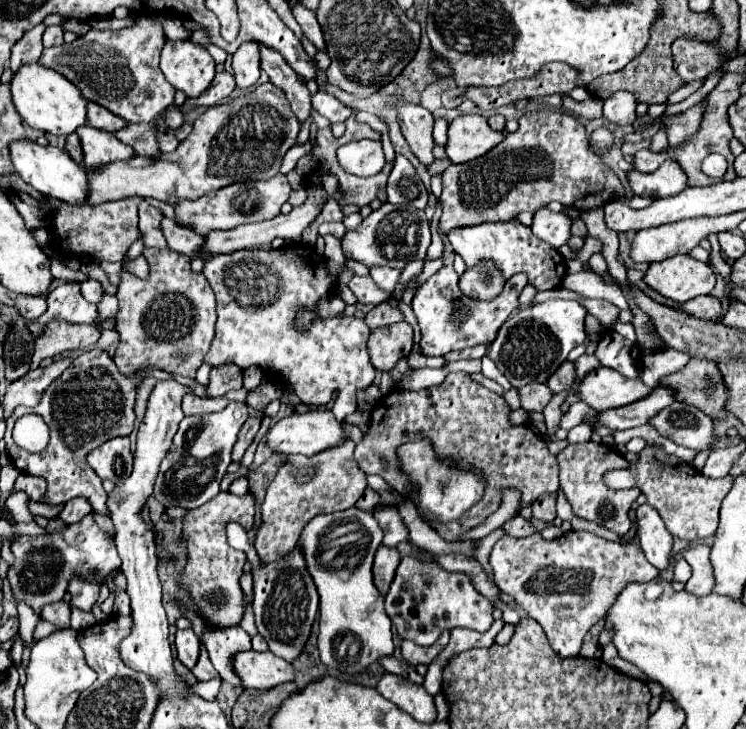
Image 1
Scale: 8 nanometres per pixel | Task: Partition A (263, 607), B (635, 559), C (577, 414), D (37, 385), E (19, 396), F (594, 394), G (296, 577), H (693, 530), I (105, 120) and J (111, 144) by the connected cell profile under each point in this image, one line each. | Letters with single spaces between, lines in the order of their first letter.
A G
B
C
D E
F
H
I
J

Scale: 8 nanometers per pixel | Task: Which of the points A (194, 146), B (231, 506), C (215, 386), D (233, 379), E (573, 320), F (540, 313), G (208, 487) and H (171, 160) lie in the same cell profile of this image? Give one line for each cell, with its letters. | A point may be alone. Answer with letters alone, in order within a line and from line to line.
A H
B
C D
E F
G

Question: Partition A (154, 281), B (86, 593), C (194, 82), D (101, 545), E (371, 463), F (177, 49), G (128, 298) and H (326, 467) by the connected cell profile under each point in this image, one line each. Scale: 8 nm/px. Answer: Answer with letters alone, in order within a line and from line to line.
A G
B
C F
D
E
H

